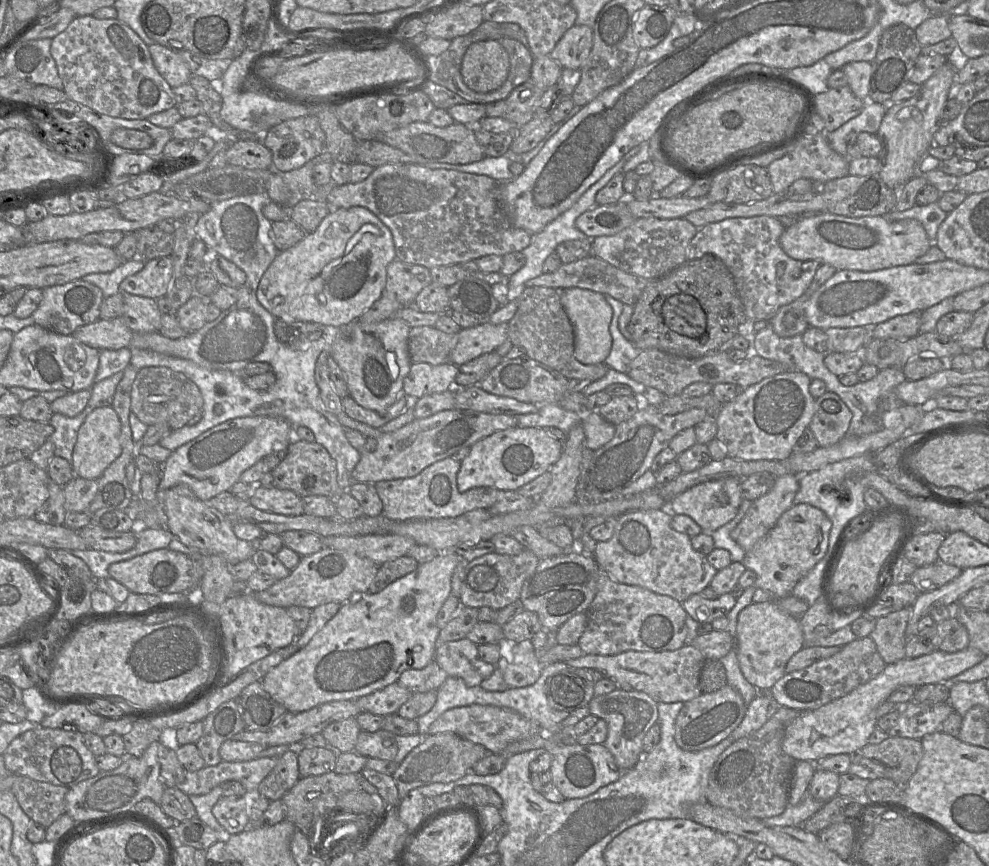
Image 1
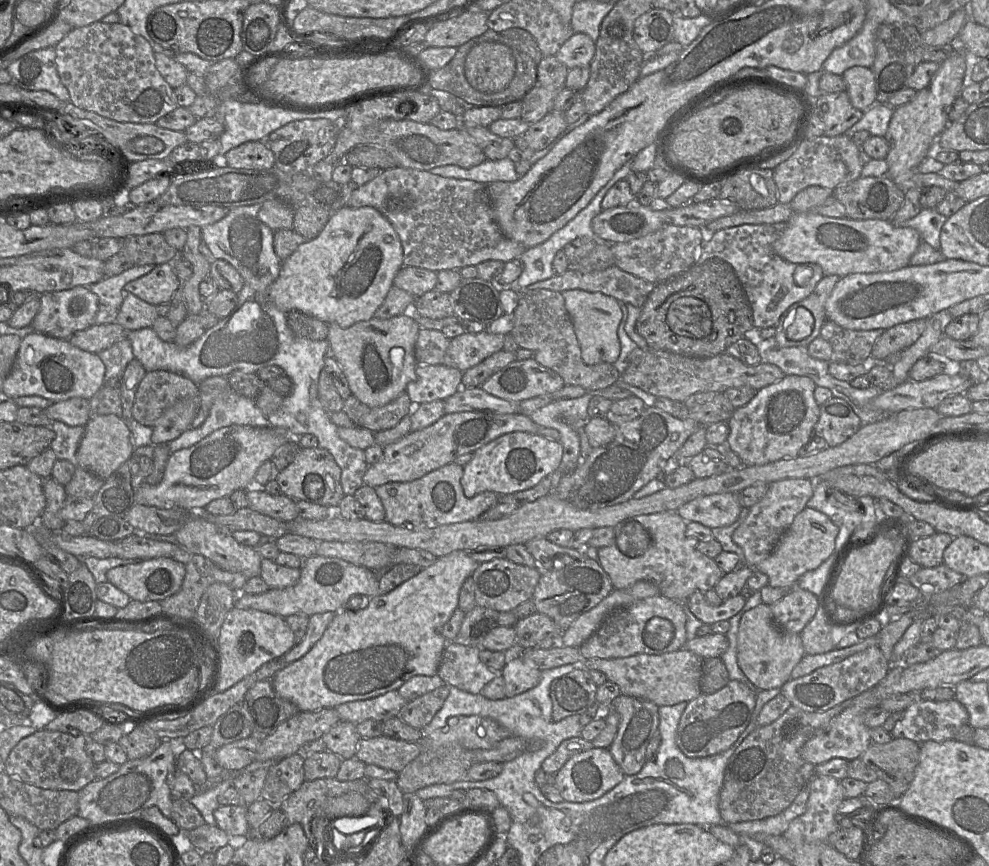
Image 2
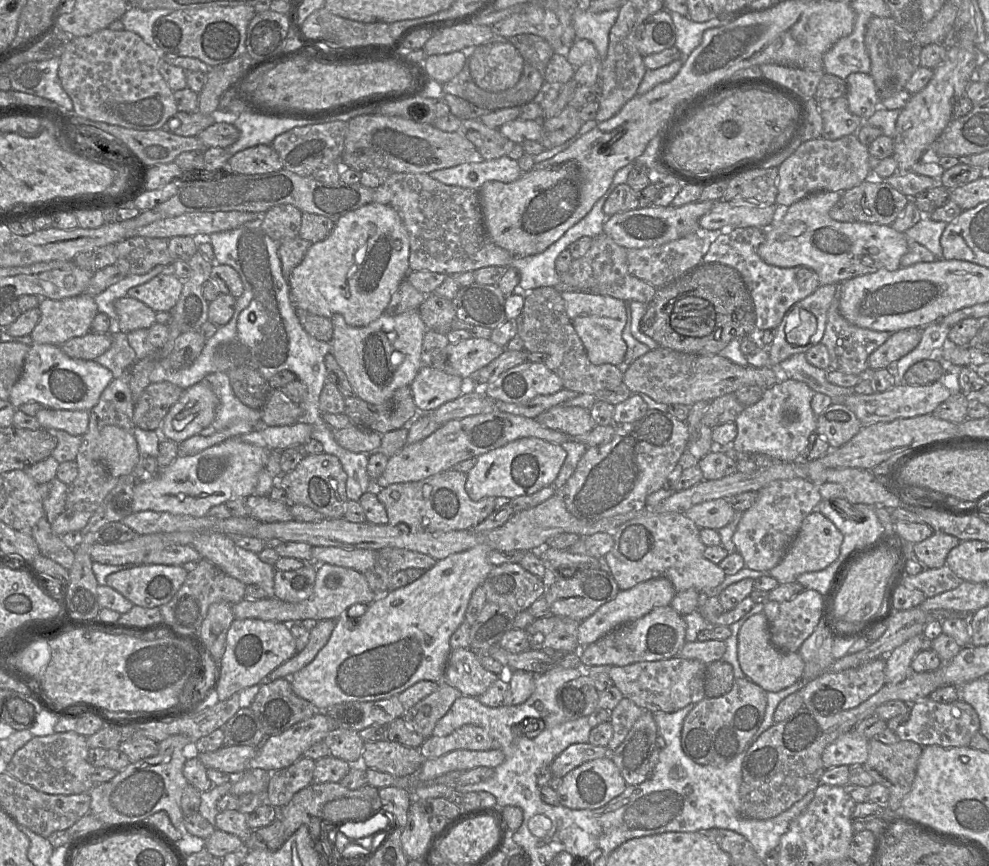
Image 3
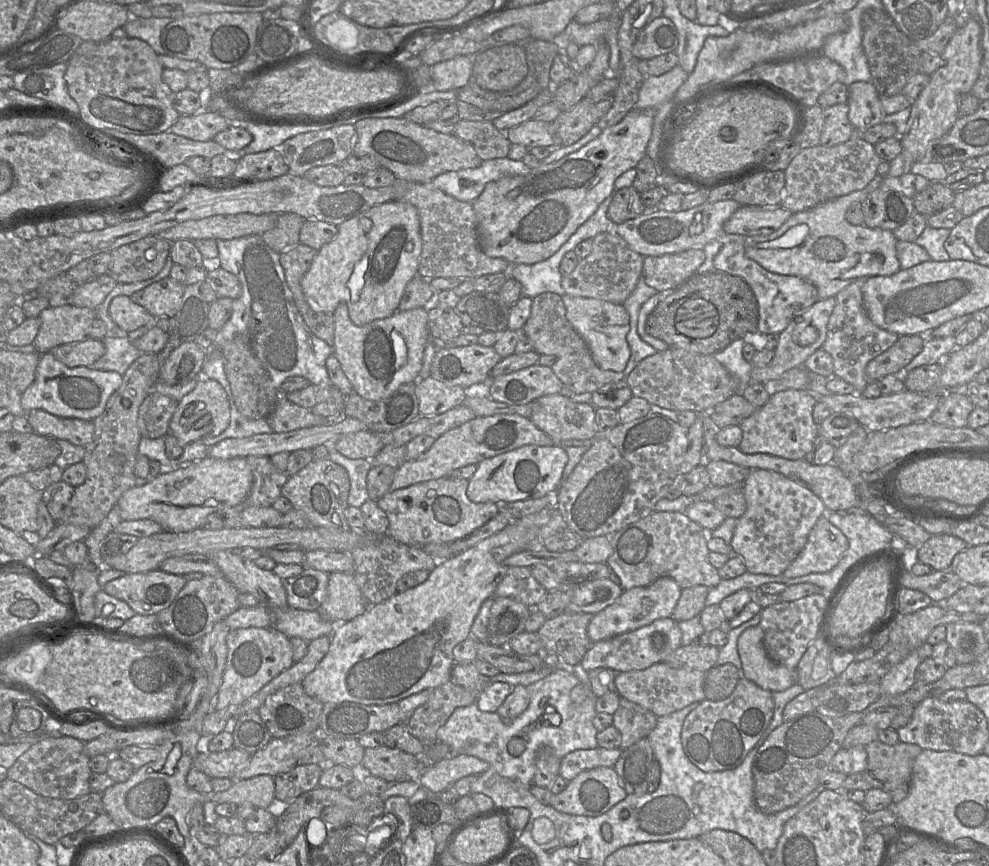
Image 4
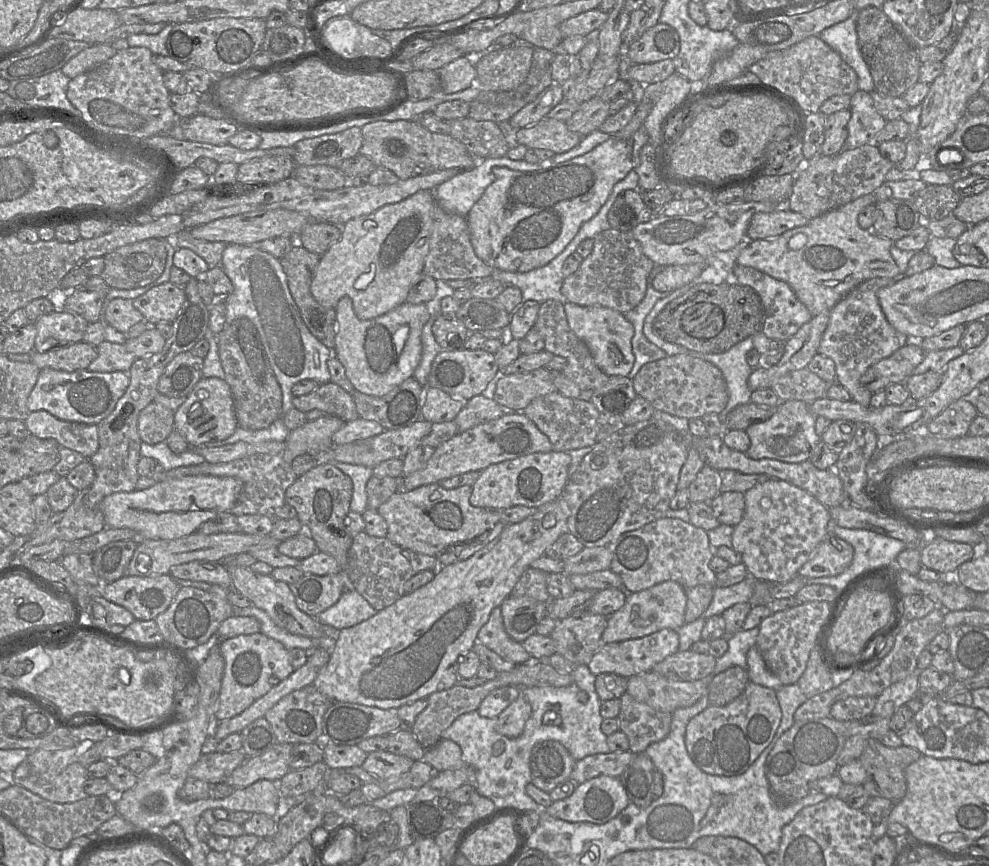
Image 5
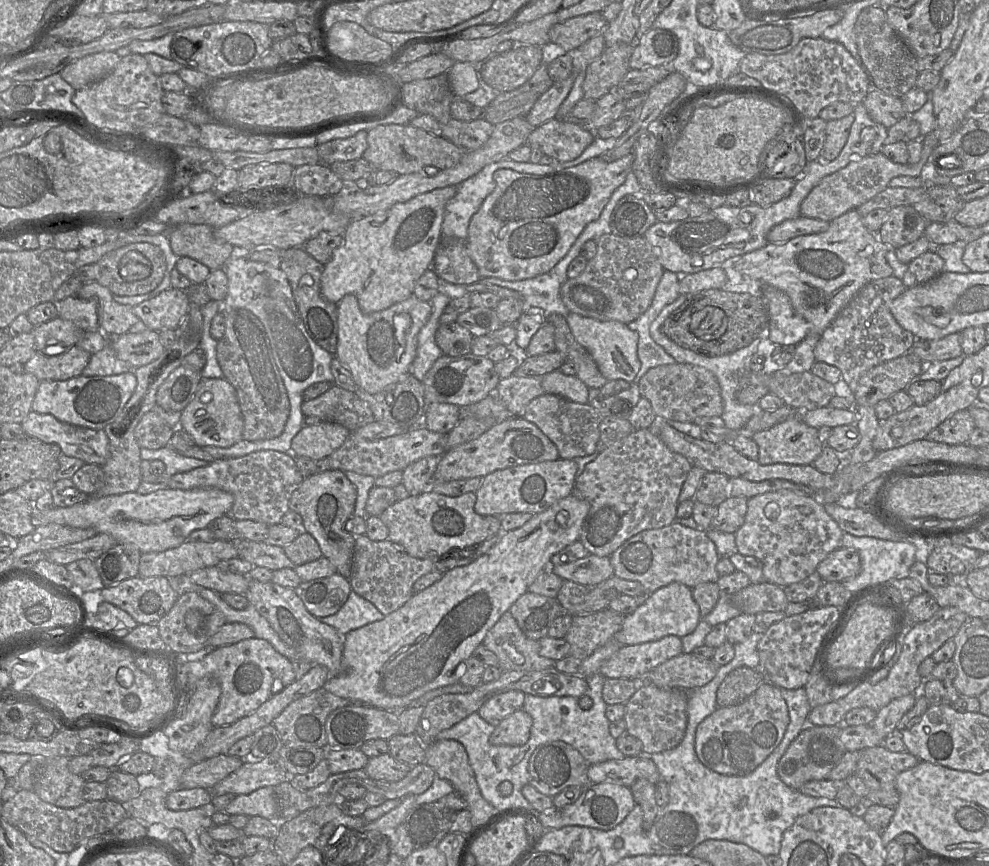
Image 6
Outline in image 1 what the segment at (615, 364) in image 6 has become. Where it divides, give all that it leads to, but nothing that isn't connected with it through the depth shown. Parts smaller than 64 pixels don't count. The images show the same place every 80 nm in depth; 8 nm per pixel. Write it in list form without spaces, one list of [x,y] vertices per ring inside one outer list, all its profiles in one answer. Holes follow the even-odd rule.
[[[568,288],[558,291],[561,304],[567,313],[575,335],[575,358],[584,365],[604,363],[612,347],[609,326],[613,310],[604,294],[581,288]]]

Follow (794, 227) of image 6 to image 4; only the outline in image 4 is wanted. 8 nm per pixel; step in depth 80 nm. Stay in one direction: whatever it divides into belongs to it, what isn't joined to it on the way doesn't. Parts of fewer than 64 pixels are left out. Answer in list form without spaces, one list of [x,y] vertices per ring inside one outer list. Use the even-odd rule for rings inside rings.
[[[741,205],[724,223],[728,235],[753,237],[770,235],[793,213],[782,206]]]

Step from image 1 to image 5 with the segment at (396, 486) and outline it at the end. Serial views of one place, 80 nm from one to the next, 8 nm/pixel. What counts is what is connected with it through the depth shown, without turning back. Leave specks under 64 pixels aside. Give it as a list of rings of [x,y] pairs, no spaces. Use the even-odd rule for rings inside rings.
[[[432,483],[406,492],[396,492],[377,511],[387,522],[387,538],[390,541],[438,559],[438,555],[448,546],[470,541],[501,521],[500,509],[473,506],[471,494],[472,487],[468,485],[445,489],[439,483]]]

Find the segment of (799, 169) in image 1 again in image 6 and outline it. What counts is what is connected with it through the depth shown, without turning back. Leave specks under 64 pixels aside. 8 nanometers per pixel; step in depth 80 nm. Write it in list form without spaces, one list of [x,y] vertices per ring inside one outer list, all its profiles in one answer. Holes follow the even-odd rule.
[[[935,129],[925,135],[922,142],[922,156],[917,164],[898,164],[892,162],[881,152],[861,158],[853,158],[842,169],[825,176],[810,191],[800,205],[801,215],[830,222],[850,210],[857,209],[878,193],[885,190],[894,177],[919,177],[931,153],[941,143]]]

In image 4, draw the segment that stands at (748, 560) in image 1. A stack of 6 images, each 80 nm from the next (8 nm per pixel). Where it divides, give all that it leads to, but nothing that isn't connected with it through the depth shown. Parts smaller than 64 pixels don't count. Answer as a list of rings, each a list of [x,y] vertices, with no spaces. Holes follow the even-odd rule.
[[[825,514],[818,519],[803,550],[782,576],[790,579],[811,573],[828,572],[840,562],[848,546],[846,536]]]

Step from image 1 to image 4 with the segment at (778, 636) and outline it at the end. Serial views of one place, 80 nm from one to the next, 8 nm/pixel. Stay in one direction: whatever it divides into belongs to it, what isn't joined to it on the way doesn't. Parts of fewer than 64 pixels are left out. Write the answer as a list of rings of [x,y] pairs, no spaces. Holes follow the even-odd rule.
[[[759,625],[746,629],[737,643],[744,677],[770,692],[784,691],[797,683],[797,670],[789,669],[769,658]]]

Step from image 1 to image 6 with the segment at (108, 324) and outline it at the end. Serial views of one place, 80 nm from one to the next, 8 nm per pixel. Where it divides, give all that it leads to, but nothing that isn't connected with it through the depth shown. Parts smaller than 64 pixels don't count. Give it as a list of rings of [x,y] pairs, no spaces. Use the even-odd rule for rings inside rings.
[[[75,345],[58,355],[35,352],[23,366],[25,372],[33,374],[39,381],[63,381],[82,375],[90,357],[89,352]]]

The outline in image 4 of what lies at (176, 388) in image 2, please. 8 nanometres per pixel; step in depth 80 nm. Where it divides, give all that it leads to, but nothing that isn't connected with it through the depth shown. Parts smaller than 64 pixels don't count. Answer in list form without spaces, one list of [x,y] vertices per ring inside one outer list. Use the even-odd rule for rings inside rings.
[[[151,391],[138,411],[138,428],[141,437],[156,439],[169,433],[169,423],[178,402],[157,391]]]

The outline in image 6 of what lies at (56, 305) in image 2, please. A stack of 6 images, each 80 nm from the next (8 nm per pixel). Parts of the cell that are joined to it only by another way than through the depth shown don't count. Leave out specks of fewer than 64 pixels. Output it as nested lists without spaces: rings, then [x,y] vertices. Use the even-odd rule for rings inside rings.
[[[58,316],[34,327],[35,351],[45,354],[47,346],[56,344],[70,348],[78,344],[84,332],[73,322]]]

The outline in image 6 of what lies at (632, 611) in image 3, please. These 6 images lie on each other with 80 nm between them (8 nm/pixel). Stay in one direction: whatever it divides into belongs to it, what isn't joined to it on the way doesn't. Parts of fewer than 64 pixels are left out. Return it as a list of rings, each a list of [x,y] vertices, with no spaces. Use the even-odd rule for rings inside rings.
[[[672,582],[650,593],[633,613],[624,616],[622,628],[614,635],[614,639],[623,645],[632,645],[657,641],[668,635],[682,638],[691,634],[701,619],[700,609],[693,599],[691,588]]]

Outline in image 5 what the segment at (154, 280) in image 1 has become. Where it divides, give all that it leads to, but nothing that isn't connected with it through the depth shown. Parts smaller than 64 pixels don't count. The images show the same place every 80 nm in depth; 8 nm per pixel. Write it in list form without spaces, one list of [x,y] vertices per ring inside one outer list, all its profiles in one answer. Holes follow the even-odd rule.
[[[168,281],[133,299],[133,305],[146,323],[155,326],[160,322],[172,323],[184,301],[183,287]]]

